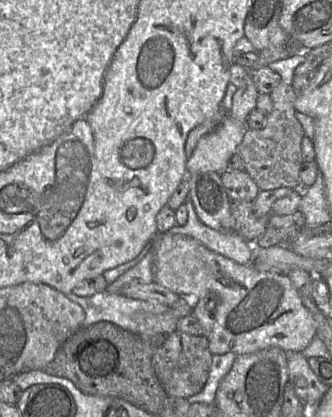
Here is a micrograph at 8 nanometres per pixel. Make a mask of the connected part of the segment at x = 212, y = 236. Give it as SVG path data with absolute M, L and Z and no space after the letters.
M186 198L188 220L185 225L176 225L166 233L181 234L202 243L208 249L221 254L239 264L250 264L257 248L235 231L221 232L202 223L196 214L191 198Z

